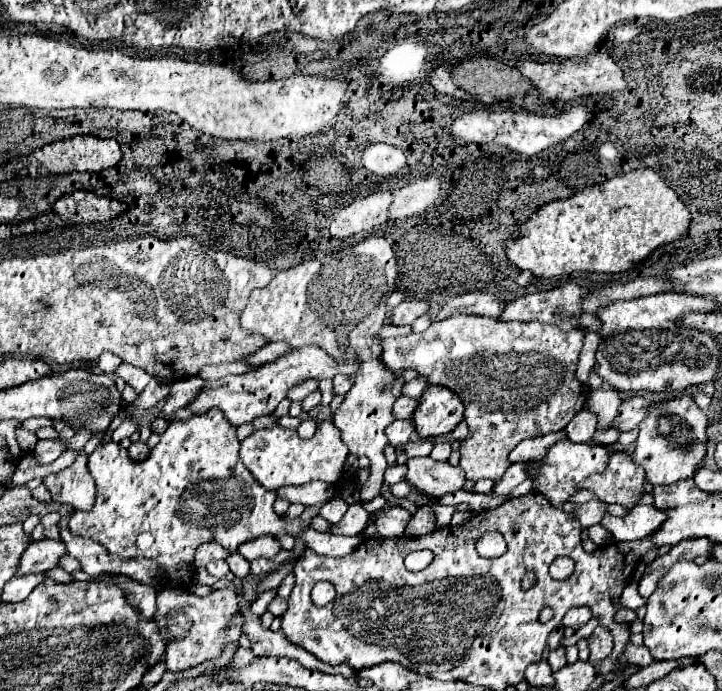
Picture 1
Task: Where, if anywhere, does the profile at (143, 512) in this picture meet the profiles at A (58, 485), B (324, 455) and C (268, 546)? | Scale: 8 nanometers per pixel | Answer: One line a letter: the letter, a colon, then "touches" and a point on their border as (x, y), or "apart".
A: touches (94, 487)
B: touches (250, 471)
C: touches (254, 537)

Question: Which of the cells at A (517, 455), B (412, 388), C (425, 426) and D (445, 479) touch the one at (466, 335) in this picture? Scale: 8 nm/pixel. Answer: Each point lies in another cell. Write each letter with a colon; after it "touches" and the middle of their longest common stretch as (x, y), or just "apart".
A: touches (529, 437)
B: touches (425, 378)
C: touches (454, 393)
D: touches (462, 471)

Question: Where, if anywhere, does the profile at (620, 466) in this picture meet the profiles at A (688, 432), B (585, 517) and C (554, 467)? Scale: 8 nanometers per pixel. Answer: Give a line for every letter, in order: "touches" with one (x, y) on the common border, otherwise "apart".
A: touches (639, 466)
B: touches (601, 500)
C: touches (597, 471)

